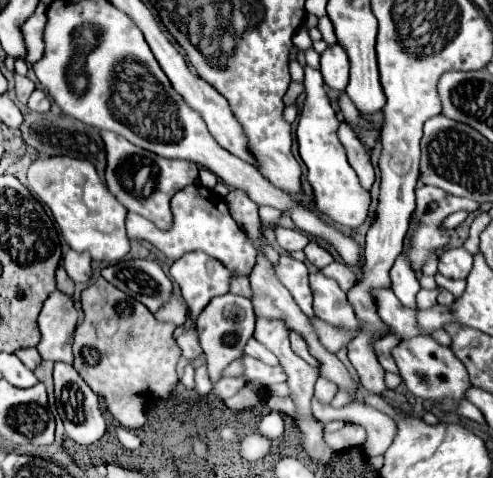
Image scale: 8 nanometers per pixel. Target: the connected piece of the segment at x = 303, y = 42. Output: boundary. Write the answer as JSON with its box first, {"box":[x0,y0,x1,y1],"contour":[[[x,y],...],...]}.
{"box":[292,23,312,51],"contour":[[[302,23],[302,25],[296,29],[296,33],[294,33],[292,41],[294,41],[294,45],[296,45],[300,51],[304,51],[304,49],[312,47],[312,39],[310,39],[308,29],[306,29],[306,25],[304,25],[304,23]]]}

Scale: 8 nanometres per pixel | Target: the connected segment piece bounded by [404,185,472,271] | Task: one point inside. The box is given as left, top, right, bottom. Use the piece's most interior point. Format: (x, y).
(432, 206)

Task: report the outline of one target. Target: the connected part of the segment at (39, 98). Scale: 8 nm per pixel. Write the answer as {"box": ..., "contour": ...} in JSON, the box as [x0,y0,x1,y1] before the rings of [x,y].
{"box":[28,89,50,113],"contour":[[[36,89],[36,91],[30,95],[30,99],[28,99],[28,109],[30,109],[30,111],[40,111],[40,113],[48,111],[48,109],[50,109],[50,99],[48,99],[48,95],[46,95],[42,89]]]}

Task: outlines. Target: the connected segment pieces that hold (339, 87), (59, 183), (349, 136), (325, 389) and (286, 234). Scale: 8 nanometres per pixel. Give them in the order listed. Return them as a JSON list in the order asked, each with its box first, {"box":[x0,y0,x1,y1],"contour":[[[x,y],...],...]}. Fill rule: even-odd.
[{"box":[320,45,350,91],"contour":[[[332,45],[326,47],[320,59],[320,73],[324,77],[324,83],[334,91],[344,91],[348,85],[348,69],[350,63],[346,59],[346,51],[342,47]]]},{"box":[28,155,130,261],"contour":[[[68,155],[38,159],[28,168],[28,185],[35,197],[52,211],[54,222],[70,249],[78,253],[88,251],[94,261],[122,261],[130,251],[124,229],[126,209],[106,191],[90,161]]]},{"box":[338,123,374,189],"contour":[[[346,123],[340,125],[338,137],[342,139],[342,145],[346,147],[346,155],[348,155],[350,165],[354,167],[354,171],[360,179],[360,185],[364,189],[370,189],[372,183],[374,183],[374,169],[372,169],[372,163],[370,163],[370,153],[364,149],[360,139],[354,135],[354,131]]]},{"box":[316,377,336,403],"contour":[[[318,377],[318,383],[316,383],[316,399],[322,401],[322,403],[330,403],[336,393],[336,385],[330,383],[328,379],[322,379]]]},{"box":[274,227,308,251],"contour":[[[274,227],[274,235],[276,235],[276,241],[278,245],[284,249],[284,251],[300,251],[306,247],[308,243],[308,237],[300,231],[294,231],[294,229],[284,229],[284,227]]]}]

